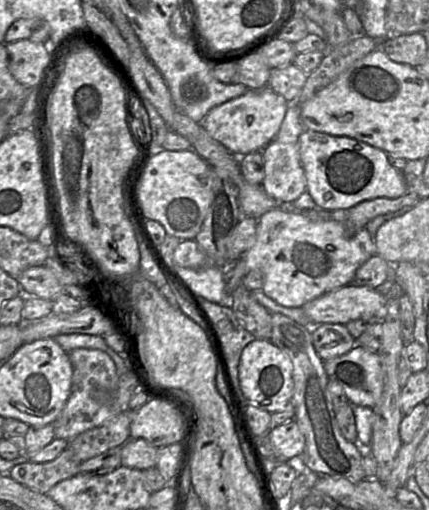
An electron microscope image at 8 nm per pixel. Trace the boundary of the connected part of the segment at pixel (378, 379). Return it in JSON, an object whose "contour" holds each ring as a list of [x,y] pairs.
{"contour":[[[355,345],[346,354],[324,361],[328,379],[340,384],[352,406],[374,408],[384,386],[384,372],[377,351]]]}

